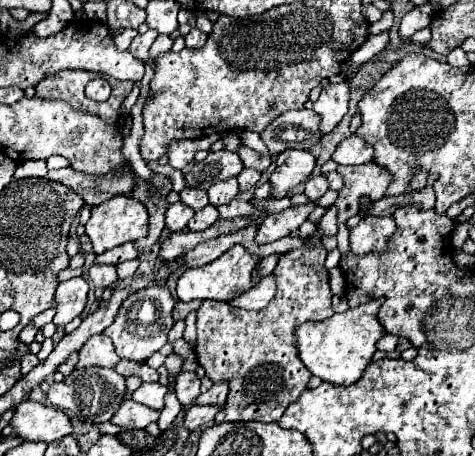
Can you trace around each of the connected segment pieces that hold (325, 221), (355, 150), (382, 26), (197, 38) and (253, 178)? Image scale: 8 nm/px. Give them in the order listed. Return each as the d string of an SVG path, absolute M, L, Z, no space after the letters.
M335 205L328 208L326 214L321 219L318 230L327 236L334 236L338 233L337 208Z
M350 135L346 137L334 151L332 159L338 165L362 165L372 161L372 145L364 143L364 139Z
M390 7L388 11L384 11L384 15L382 15L380 21L376 21L376 23L370 25L370 33L376 35L376 33L382 33L382 31L390 31L392 25L394 25L394 13L392 13L392 7Z
M192 29L184 39L186 39L186 47L190 47L190 49L198 49L198 47L202 47L204 43L206 43L206 33L202 33L200 29Z
M244 169L236 179L238 179L238 185L240 185L240 191L248 191L258 183L260 173L254 171L254 169Z

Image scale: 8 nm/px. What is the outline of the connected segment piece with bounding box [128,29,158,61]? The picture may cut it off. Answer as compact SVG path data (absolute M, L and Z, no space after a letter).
M148 29L144 35L136 35L136 39L132 41L132 45L130 45L128 51L130 51L136 59L146 61L146 59L148 59L148 49L150 49L150 45L154 43L156 37L158 37L158 33L156 33L154 29Z

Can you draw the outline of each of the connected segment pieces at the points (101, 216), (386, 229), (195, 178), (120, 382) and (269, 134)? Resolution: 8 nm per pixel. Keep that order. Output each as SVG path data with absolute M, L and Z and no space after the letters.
M114 195L112 199L92 207L92 217L86 223L86 235L90 237L92 245L94 245L94 253L100 255L112 247L118 247L122 243L128 241L138 241L142 237L146 237L148 233L148 211L144 207L144 203L140 203L134 197L126 197L126 195Z
M364 217L350 231L352 253L356 255L384 253L388 251L394 233L396 233L396 225L392 217Z
M220 149L214 153L208 153L208 157L202 163L194 163L192 171L186 173L186 183L188 187L198 187L198 189L208 189L212 183L232 179L244 169L238 153Z
M76 369L72 375L64 377L60 383L52 383L46 397L48 401L62 409L64 413L84 419L88 423L102 423L108 421L114 411L118 409L118 405L122 403L122 399L126 397L126 385L124 385L124 377L118 375L112 369Z
M286 111L276 117L262 133L262 141L272 155L286 149L306 149L314 151L324 135L320 135L320 117L314 111Z

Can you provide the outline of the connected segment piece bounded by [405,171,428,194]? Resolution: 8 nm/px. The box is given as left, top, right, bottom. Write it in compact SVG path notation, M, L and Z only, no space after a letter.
M417 171L414 173L410 187L408 187L405 194L410 194L424 188L427 185L427 177L428 173L426 171Z

